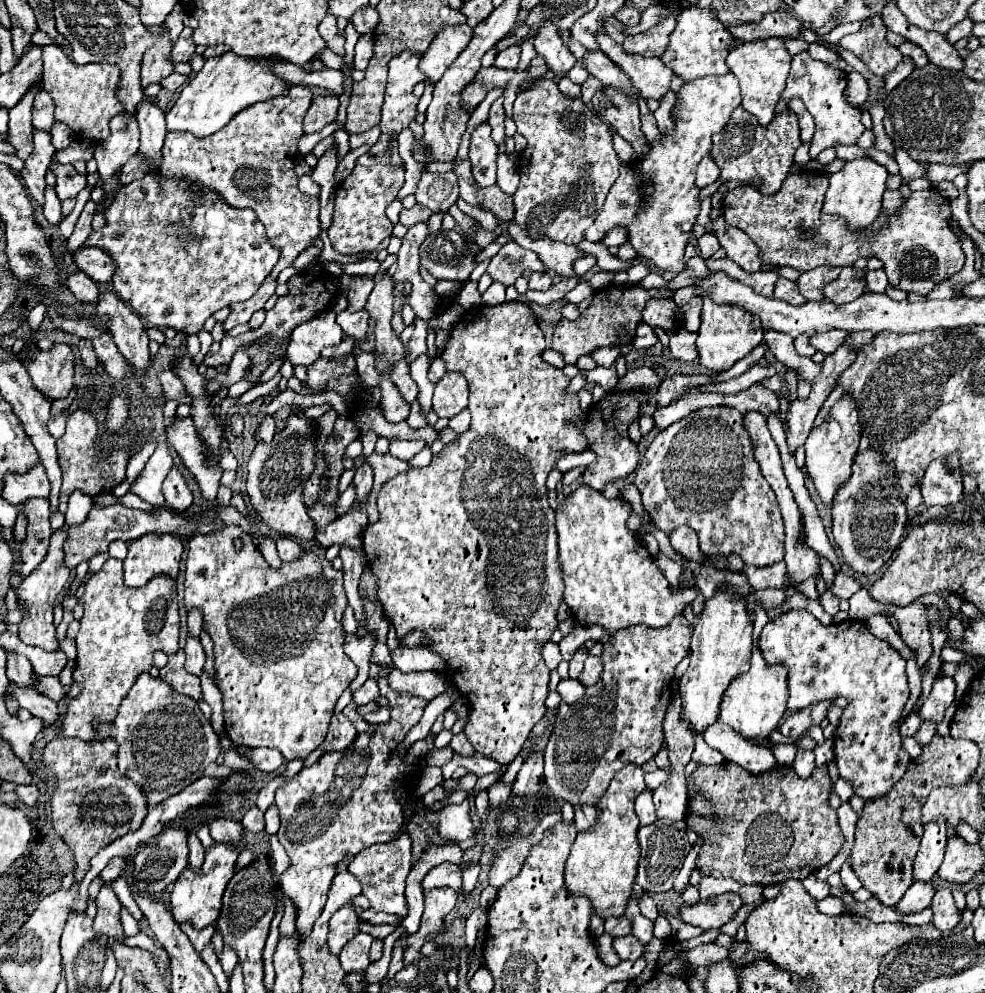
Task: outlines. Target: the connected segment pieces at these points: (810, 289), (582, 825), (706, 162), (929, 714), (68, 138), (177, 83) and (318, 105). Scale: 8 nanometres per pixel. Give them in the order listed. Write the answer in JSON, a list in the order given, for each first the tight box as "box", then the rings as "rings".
[{"box":[797,267,841,301],"rings":[[[819,267],[813,271],[801,273],[797,279],[799,291],[807,301],[827,301],[827,297],[823,297],[823,285],[829,285],[831,281],[835,281],[835,277],[839,277],[839,271],[841,267]]]},{"box":[575,805,597,833],"rings":[[[575,805],[575,827],[579,833],[585,829],[593,829],[595,821],[597,821],[597,807]]]},{"box":[697,155,719,189],"rings":[[[705,155],[703,161],[699,163],[699,169],[697,169],[697,187],[703,189],[703,187],[715,183],[717,179],[719,179],[719,169],[713,163],[713,159],[709,155]]]},{"box":[919,677,955,725],"rings":[[[937,677],[933,683],[931,695],[923,701],[919,709],[921,721],[935,721],[937,725],[943,721],[947,707],[955,701],[955,681],[953,677]]]},{"box":[51,123,73,149],"rings":[[[63,123],[53,125],[51,143],[53,143],[55,149],[65,149],[65,147],[69,147],[71,141],[73,141],[73,131],[67,125],[63,125]]]},{"box":[161,73,187,91],"rings":[[[171,73],[163,83],[161,83],[161,87],[165,87],[165,89],[169,89],[169,91],[177,91],[183,83],[187,81],[187,77],[185,75],[179,75],[179,73]]]},{"box":[303,95,339,133],"rings":[[[335,95],[315,97],[303,119],[305,133],[317,133],[323,127],[327,127],[329,123],[333,123],[335,115],[337,115],[337,107],[339,107],[339,99]]]}]

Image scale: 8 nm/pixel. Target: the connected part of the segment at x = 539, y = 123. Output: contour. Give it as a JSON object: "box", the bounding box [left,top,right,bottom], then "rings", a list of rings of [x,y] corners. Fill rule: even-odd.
{"box":[513,79,621,245],"rings":[[[539,79],[531,89],[519,91],[513,105],[513,121],[517,131],[527,139],[527,147],[519,155],[521,183],[513,195],[515,223],[527,229],[531,237],[551,237],[551,241],[579,245],[585,241],[583,233],[593,225],[599,209],[603,209],[605,197],[619,177],[621,161],[613,151],[611,127],[589,109],[581,97],[569,97],[559,91],[552,79]]]}

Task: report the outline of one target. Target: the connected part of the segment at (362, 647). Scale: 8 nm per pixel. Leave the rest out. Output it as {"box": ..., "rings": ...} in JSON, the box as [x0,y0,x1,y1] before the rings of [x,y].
{"box":[345,634,376,693],"rings":[[[351,634],[345,636],[345,651],[351,655],[351,661],[355,661],[355,665],[359,667],[359,675],[349,685],[351,693],[355,693],[369,679],[369,659],[375,644],[376,640],[370,634],[366,634],[363,638]]]}

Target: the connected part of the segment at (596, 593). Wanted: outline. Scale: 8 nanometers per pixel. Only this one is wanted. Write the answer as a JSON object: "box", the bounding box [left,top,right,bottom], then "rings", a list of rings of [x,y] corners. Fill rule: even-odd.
{"box":[557,487,701,635],"rings":[[[577,487],[573,495],[567,499],[563,509],[557,509],[557,535],[559,535],[559,561],[563,565],[563,581],[565,593],[563,601],[569,605],[571,613],[579,623],[585,625],[603,625],[609,629],[609,635],[623,627],[631,625],[647,625],[651,629],[665,627],[673,617],[681,615],[685,605],[691,603],[697,595],[701,595],[699,587],[681,589],[681,593],[673,593],[664,574],[655,565],[655,559],[643,547],[643,541],[637,533],[629,531],[627,519],[631,517],[633,507],[627,499],[615,497],[605,499],[599,491],[591,487]]]}

